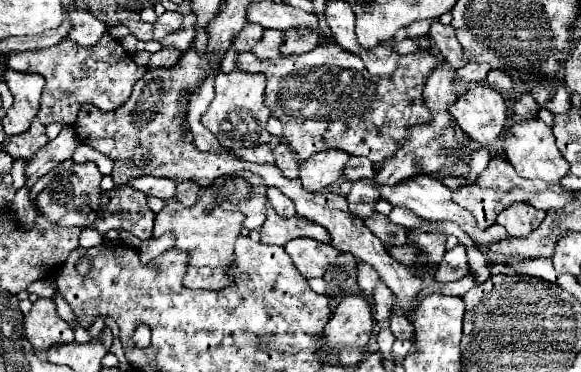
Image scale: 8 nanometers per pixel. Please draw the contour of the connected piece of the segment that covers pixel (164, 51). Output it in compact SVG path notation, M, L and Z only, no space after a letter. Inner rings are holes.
M163 46L159 52L155 52L149 60L149 66L171 66L179 60L181 50L173 48L173 46Z

